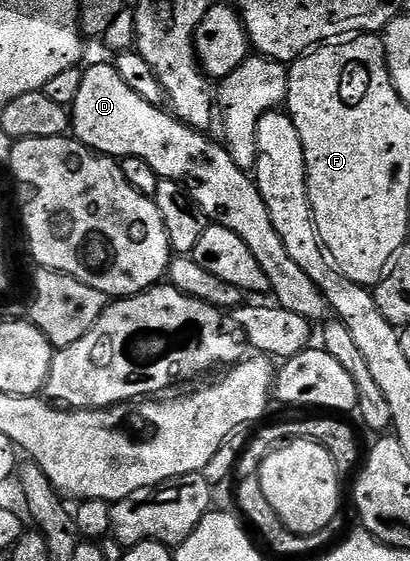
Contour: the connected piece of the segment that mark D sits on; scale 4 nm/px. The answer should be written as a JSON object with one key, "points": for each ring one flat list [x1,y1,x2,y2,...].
{"points":[[110,62,95,63,91,68,88,66,84,70,81,90,77,92,77,101,71,104,69,114,70,130,79,142,101,155,145,161,145,165,149,165,149,169,153,169,153,173,157,173,160,179,168,179,184,187,189,197,193,197,193,201,197,201,197,205,205,209,205,217,214,226,237,233,237,237,241,237,241,241,249,245,253,257,261,261,261,270,264,271,265,277,269,277,270,294,275,295,274,302,278,306,289,309,289,313,298,313,313,325,322,324,328,318,327,298,323,296,321,289,317,289,317,285,313,285,313,281,309,281,309,277,295,264,293,257,289,257,281,237,277,237,277,229,273,229,269,209,265,209,265,201,257,189,254,178,248,172,242,171,237,161,233,161,233,157,229,157,222,142,214,143,209,137,210,134,188,127,180,119,175,118,170,110,154,107,149,105,149,101,137,97,137,93,133,93,133,89,129,89,125,81,121,81,121,73,117,73,117,69]]}

